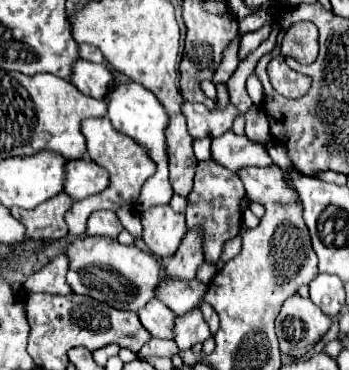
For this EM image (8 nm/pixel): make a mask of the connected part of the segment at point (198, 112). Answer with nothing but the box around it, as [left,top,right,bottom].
[185,101,241,139]

